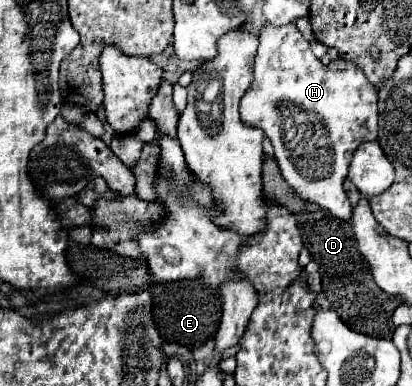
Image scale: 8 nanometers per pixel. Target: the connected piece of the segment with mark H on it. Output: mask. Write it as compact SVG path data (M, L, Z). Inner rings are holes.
M266 25L258 39L260 43L254 63L254 83L240 101L242 121L250 127L262 129L270 139L280 173L300 199L316 203L334 217L348 221L352 217L352 207L344 193L344 179L348 175L348 165L354 151L364 141L376 141L378 137L378 93L358 65L352 65L342 57L334 59L330 65L322 65L296 25Z

